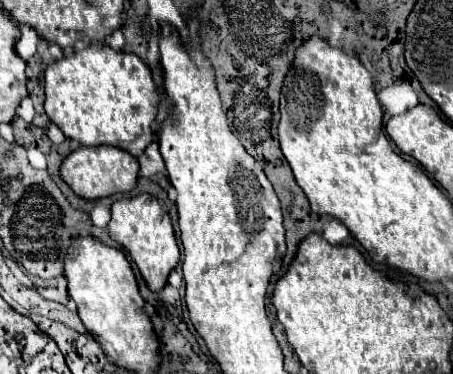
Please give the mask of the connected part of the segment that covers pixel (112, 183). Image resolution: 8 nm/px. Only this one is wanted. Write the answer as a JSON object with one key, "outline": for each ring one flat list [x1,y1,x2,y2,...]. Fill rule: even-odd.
{"outline":[[110,145,78,147,62,161,60,177,78,197,102,199,102,197,110,197,114,193,132,191,136,185,136,179,138,179,138,169,140,169,138,159,118,147,110,147]]}

